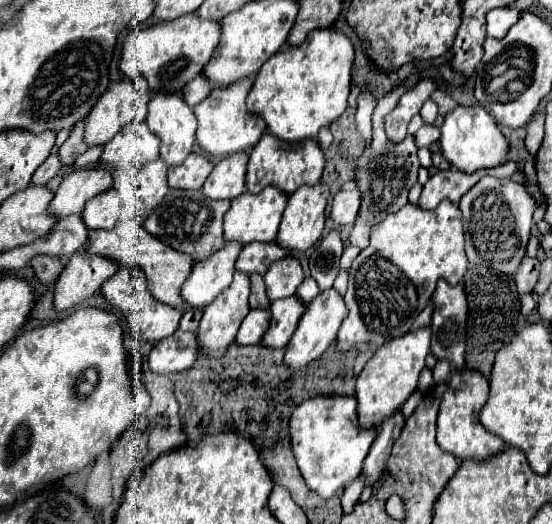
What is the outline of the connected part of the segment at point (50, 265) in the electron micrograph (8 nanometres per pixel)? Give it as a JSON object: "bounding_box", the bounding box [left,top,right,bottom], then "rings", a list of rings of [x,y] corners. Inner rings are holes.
{"bounding_box":[31,256,63,284],"rings":[[[35,256],[31,260],[31,266],[37,274],[37,278],[45,284],[51,284],[59,278],[61,270],[63,270],[63,264],[59,258],[53,258],[53,256]]]}

